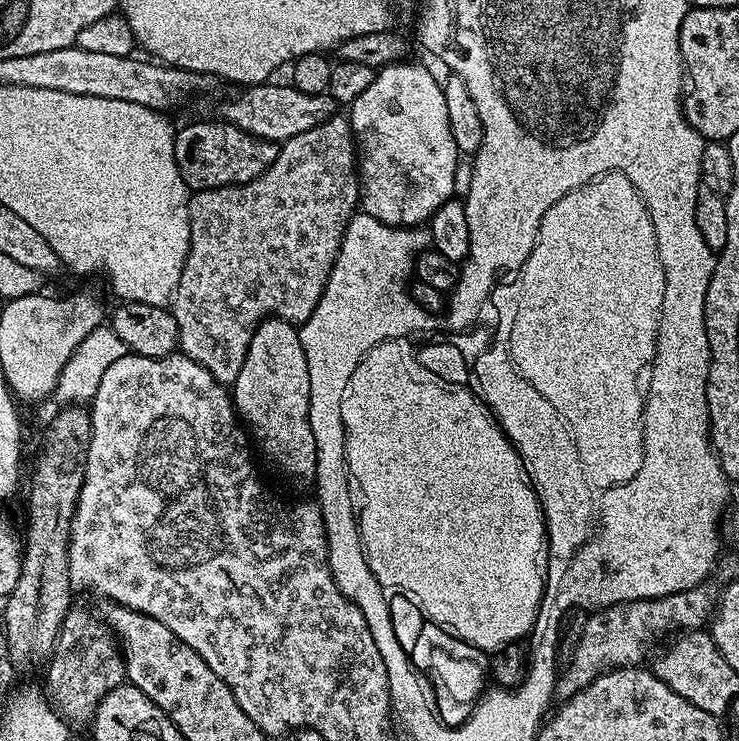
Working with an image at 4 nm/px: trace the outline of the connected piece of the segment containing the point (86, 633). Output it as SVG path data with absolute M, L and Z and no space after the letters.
M73 607L64 616L56 647L49 659L48 694L64 718L87 723L95 715L96 706L110 691L125 683L125 662L119 643L108 626L96 615Z

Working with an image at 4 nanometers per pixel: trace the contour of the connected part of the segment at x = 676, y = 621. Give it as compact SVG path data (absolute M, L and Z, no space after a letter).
M708 586L664 596L660 600L635 600L593 611L586 622L582 640L571 649L573 660L559 673L555 695L560 698L573 696L604 672L639 665L656 640L662 639L667 632L676 634L681 630L703 629L713 612L714 592L712 596Z

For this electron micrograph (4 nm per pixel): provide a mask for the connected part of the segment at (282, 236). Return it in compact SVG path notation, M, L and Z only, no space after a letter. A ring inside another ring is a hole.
M343 115L331 116L326 122L298 134L294 138L283 141L280 144L278 158L258 178L254 178L245 184L231 184L225 188L211 188L201 192L192 192L188 201L188 221L190 222L190 250L182 270L182 278L176 287L170 301L170 311L178 322L178 334L180 335L179 351L189 356L191 360L197 360L219 384L231 386L238 378L238 370L242 370L242 362L246 358L246 350L250 346L250 338L254 338L254 330L263 320L275 318L288 320L297 326L306 323L310 314L314 314L314 306L324 293L324 287L330 278L332 264L339 254L343 235L346 234L347 224L353 213L357 211L362 200L362 185L358 175L358 148L354 143L354 133L351 123L342 118Z

